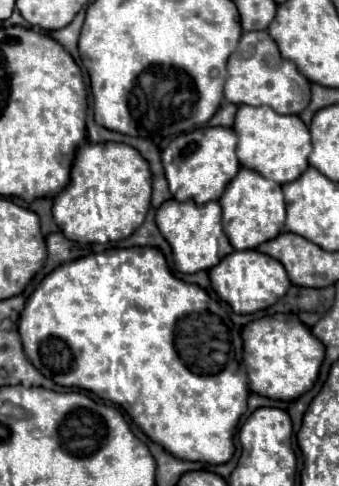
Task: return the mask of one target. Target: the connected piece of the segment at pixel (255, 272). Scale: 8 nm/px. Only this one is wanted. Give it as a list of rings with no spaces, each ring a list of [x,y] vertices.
[[[234,251],[218,263],[218,267],[210,269],[210,281],[212,289],[218,293],[222,301],[226,301],[236,313],[248,315],[256,311],[264,311],[270,305],[274,305],[280,297],[286,295],[290,287],[290,279],[276,259],[270,259],[268,255],[260,251]]]

